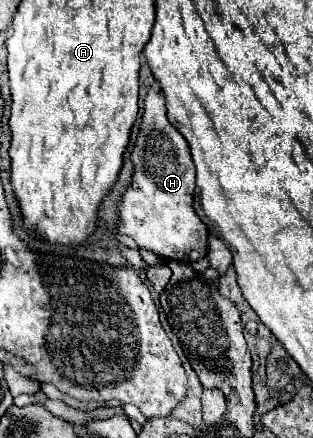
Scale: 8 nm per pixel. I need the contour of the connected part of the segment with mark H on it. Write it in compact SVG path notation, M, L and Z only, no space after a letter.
M152 86L144 100L144 116L138 130L138 140L132 148L130 160L134 166L132 180L128 188L124 190L120 202L118 202L118 232L128 234L140 248L152 250L156 256L164 260L176 260L176 262L196 262L206 256L208 252L208 228L206 224L196 216L192 208L192 194L194 194L194 162L190 156L188 142L184 136L168 122L166 118L166 104L164 94L160 88Z

